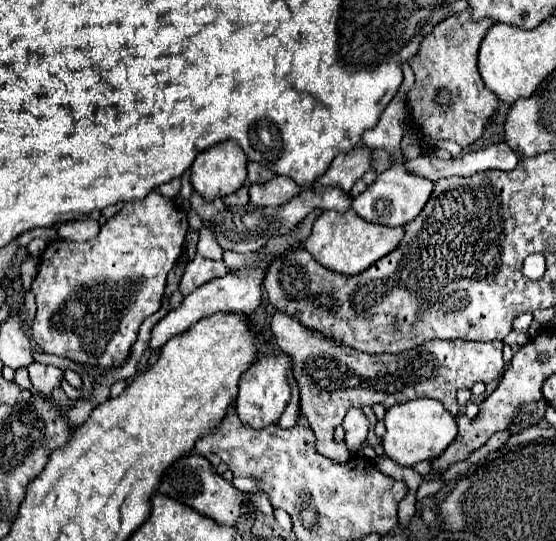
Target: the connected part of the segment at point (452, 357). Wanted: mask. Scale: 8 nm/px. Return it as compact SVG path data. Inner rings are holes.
M276 312L272 316L270 322L270 330L276 338L278 348L290 356L292 360L292 374L300 386L302 392L302 414L308 418L310 428L316 434L318 440L318 452L336 460L336 462L346 462L350 458L348 446L344 442L336 442L334 440L334 430L342 424L346 410L352 406L374 406L374 404L382 404L386 408L394 406L394 404L402 404L414 398L436 398L444 404L446 410L450 410L454 416L458 412L458 404L456 404L456 392L460 388L472 388L476 382L492 382L496 378L500 378L504 370L505 364L502 357L503 342L466 342L466 340L430 340L424 342L422 346L402 352L402 354L380 354L380 356L370 356L364 354L356 348L344 346L320 332L312 332L308 328L304 328L296 318L284 314L284 312Z

